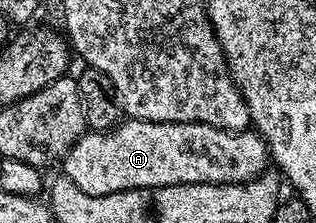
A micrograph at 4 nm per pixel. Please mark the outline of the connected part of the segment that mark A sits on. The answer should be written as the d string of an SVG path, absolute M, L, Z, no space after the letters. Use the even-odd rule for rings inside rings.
M128 118L110 130L93 130L83 134L62 159L63 166L63 177L82 188L82 192L90 196L106 196L123 190L152 192L163 186L178 184L248 182L269 169L270 153L263 138L252 128L223 130L205 122L147 122L141 118Z

